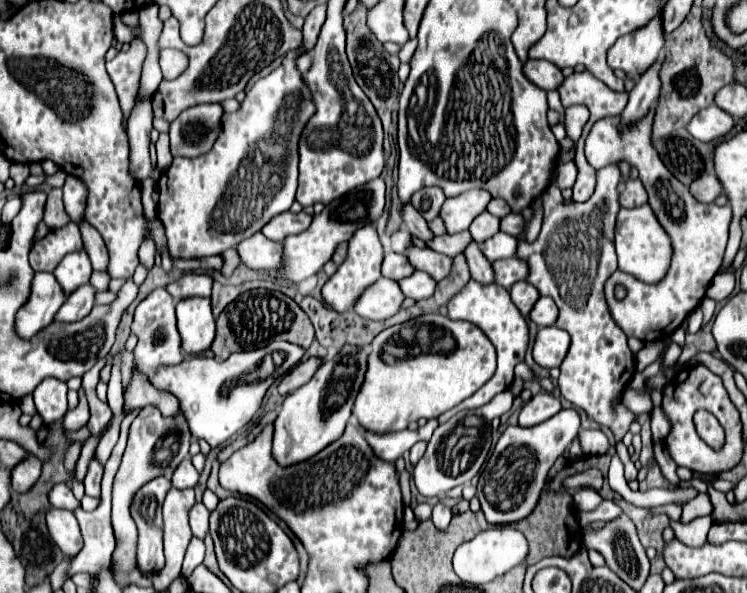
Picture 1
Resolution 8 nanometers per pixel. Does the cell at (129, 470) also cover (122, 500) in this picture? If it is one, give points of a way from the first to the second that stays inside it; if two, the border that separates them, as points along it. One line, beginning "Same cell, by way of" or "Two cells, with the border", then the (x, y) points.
Same cell, by way of (123, 485)

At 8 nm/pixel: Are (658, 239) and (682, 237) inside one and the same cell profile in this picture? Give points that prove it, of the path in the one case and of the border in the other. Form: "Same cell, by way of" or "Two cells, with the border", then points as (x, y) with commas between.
Two cells, with the border (664, 279), (672, 264), (674, 244), (665, 228), (663, 228), (663, 225), (657, 220), (657, 216), (655, 216), (653, 209), (648, 203)

